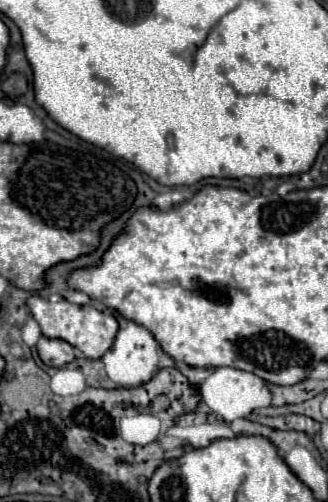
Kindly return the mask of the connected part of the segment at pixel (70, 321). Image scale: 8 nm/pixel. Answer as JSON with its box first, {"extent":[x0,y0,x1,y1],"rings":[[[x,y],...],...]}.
{"extent":[27,296,119,358],"rings":[[[31,296],[27,300],[27,308],[31,312],[31,318],[39,324],[45,338],[61,338],[73,348],[77,348],[79,354],[85,358],[101,358],[113,346],[115,334],[119,330],[119,324],[113,314],[105,314],[93,306],[77,306],[67,300],[51,302],[41,296]]]}

